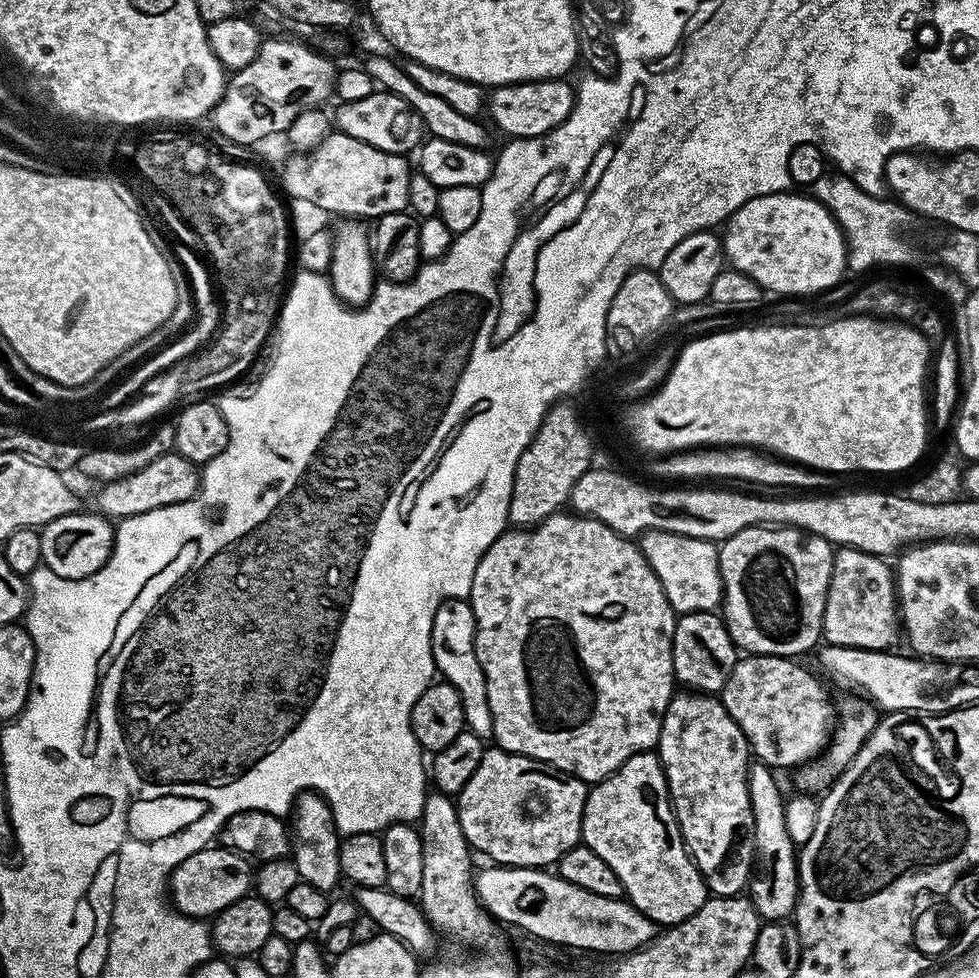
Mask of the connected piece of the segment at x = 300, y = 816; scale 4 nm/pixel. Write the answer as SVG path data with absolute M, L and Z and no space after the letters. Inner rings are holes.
M301 792L290 813L290 831L294 837L291 845L290 860L297 868L299 879L326 893L333 891L336 883L341 883L340 841L332 811L326 801L316 792Z

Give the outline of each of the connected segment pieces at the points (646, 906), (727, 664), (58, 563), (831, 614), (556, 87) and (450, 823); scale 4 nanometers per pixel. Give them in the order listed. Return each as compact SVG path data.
M655 751L634 754L617 772L611 772L604 780L589 787L580 835L583 847L594 850L594 854L598 854L598 858L602 858L602 862L614 870L628 901L657 926L682 923L710 897L704 875L696 868L684 844L676 813L672 811L672 802L668 798L668 780L664 777L664 768Z
M685 612L677 619L672 643L672 675L677 685L701 694L723 693L738 659L723 615L716 612Z
M77 510L62 518L54 518L39 529L39 533L43 567L54 570L54 574L58 574L62 578L71 580L90 578L90 574L102 570L102 566L106 566L112 553L113 521L95 510L89 510L89 512Z
M840 548L832 558L832 573L830 586L826 594L824 607L823 639L830 644L850 646L851 648L865 648L879 652L891 649L896 635L901 635L902 621L898 611L898 597L896 594L896 577L887 559L871 556L857 548Z
M567 79L559 80L527 80L521 84L501 84L491 89L490 95L486 100L486 116L496 123L496 128L500 132L505 132L508 138L527 138L530 136L539 136L541 138L548 135L549 132L566 122L570 110L576 105L576 93L573 85Z
M429 791L424 812L418 821L420 840L424 843L422 850L422 886L418 903L432 927L441 933L449 932L462 939L477 940L484 944L492 936L494 921L476 898L474 887L474 867L472 868L473 849L468 839L462 834L458 818L456 800L449 793Z

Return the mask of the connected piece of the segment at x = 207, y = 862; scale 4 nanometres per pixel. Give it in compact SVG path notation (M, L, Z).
M209 846L201 850L201 852L190 854L190 858L186 858L177 868L173 868L170 877L170 900L177 912L185 916L195 916L197 918L215 918L220 915L222 910L226 910L226 906L238 902L243 896L247 896L253 891L253 866L251 868L243 860L245 857L239 851L233 850L228 846L216 847Z

